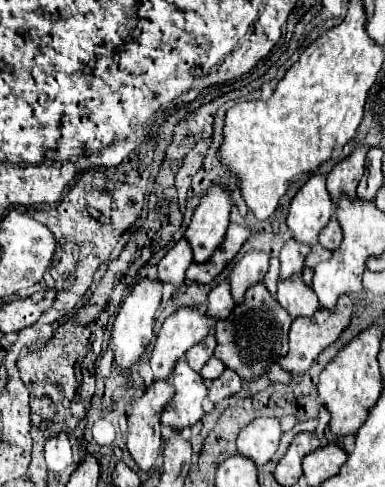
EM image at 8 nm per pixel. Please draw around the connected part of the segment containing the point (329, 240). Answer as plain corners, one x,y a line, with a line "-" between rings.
331,218
329,224
325,226
325,230
319,234
319,244
323,244
329,250
337,250
341,246
343,240
343,230
337,222
337,218

